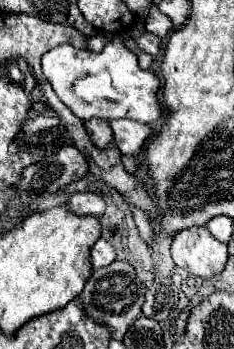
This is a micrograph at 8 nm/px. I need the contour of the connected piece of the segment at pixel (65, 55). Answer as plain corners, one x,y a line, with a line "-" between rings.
120,33
114,35
112,41
100,51
100,53
92,53
88,49
76,49
72,45
58,45
54,49
50,49
48,53
42,55
42,71
46,75
46,79
50,81
54,93
60,97
60,101
64,105
70,107
70,111
82,119
88,121
92,117
96,119
132,119
138,123
154,123
160,117
160,105
158,105
158,89
160,89
160,81
152,71
144,71
138,67
136,61
136,53
132,53
126,47
128,41
128,33

